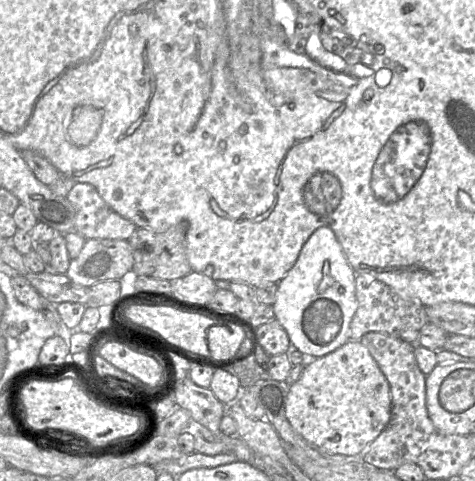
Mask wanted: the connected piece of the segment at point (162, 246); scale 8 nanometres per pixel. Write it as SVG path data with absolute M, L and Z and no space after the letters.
M181 221L165 232L154 232L148 228L137 228L128 239L134 259L133 273L136 276L147 276L168 281L179 279L189 274L192 269L186 255L187 230L187 221Z

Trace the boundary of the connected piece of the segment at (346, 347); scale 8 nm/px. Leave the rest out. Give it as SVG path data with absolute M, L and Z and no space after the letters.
M349 340L335 351L312 360L304 367L299 379L288 387L285 415L297 433L323 451L361 457L389 423L390 385L368 349L359 340Z

